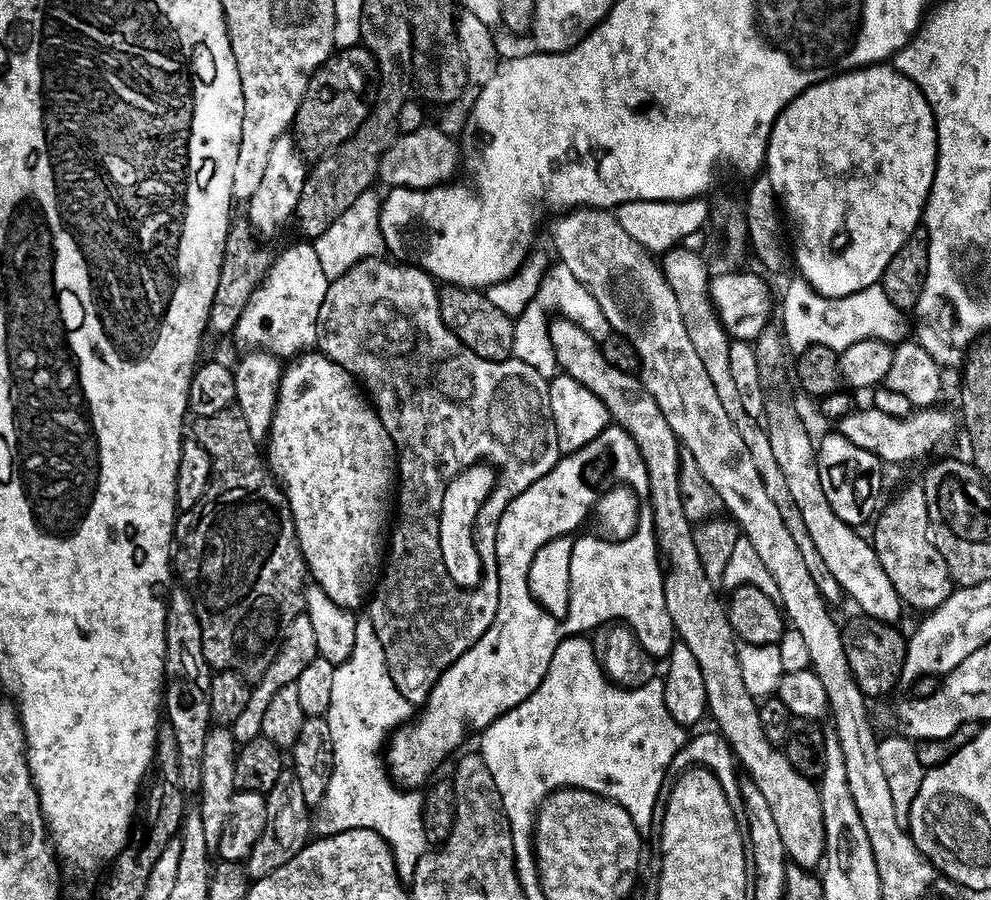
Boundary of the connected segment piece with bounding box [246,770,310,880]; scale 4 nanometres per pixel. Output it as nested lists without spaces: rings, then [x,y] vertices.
[[[285,770],[274,782],[274,786],[266,793],[266,826],[262,830],[262,838],[254,842],[254,850],[250,850],[246,861],[248,875],[252,880],[261,880],[278,866],[286,866],[298,850],[302,850],[304,845],[310,840],[310,806],[304,800],[302,786],[296,781],[296,774],[291,770]]]

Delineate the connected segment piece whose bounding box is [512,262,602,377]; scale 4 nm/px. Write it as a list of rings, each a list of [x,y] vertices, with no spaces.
[[[553,263],[545,274],[540,284],[540,289],[532,300],[522,310],[520,316],[514,320],[514,342],[512,343],[512,355],[518,360],[526,362],[528,366],[540,372],[547,371],[552,377],[557,375],[558,367],[555,360],[555,347],[551,345],[548,325],[550,314],[564,313],[567,318],[573,320],[575,324],[591,326],[590,324],[600,324],[602,317],[600,307],[590,294],[590,290],[582,282],[578,282],[575,274],[569,270],[567,263]]]

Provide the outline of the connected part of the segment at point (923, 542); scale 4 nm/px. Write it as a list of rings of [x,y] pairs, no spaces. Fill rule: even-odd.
[[[923,483],[906,485],[883,508],[884,505],[875,517],[876,529],[870,535],[870,543],[882,570],[886,570],[886,578],[890,578],[894,590],[907,607],[909,604],[912,608],[923,610],[937,608],[953,592],[954,581],[928,530],[928,507]]]

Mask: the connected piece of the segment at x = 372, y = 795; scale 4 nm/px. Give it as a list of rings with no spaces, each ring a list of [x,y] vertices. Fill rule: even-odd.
[[[357,619],[353,652],[336,665],[334,687],[330,689],[326,719],[332,743],[332,773],[314,812],[314,828],[321,837],[355,828],[374,830],[388,843],[396,871],[404,882],[411,881],[414,866],[429,847],[422,822],[422,796],[419,791],[399,787],[389,776],[382,763],[382,749],[390,733],[413,712],[413,705],[402,698],[390,678],[382,642],[374,634],[372,621]]]

